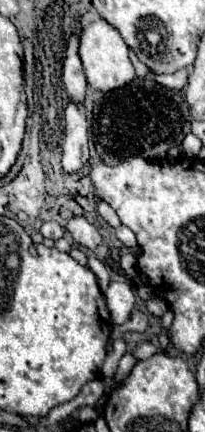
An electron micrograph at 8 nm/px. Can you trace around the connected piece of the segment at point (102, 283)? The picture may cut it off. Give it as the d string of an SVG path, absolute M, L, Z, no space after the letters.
M93 253L88 254L88 264L98 279L100 290L104 293L110 283L110 275L106 264Z

